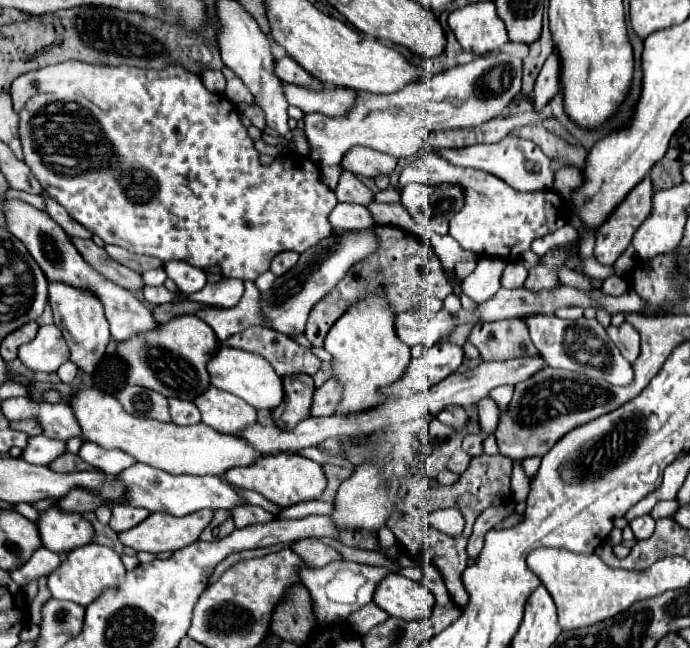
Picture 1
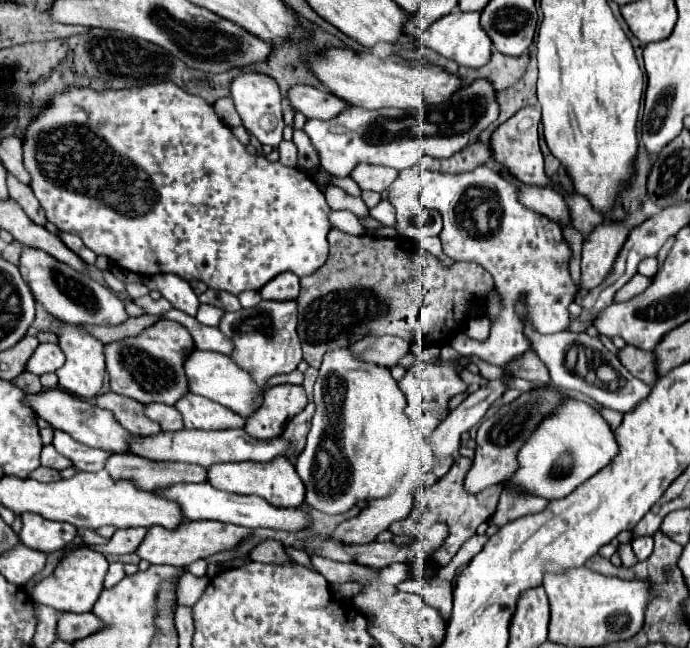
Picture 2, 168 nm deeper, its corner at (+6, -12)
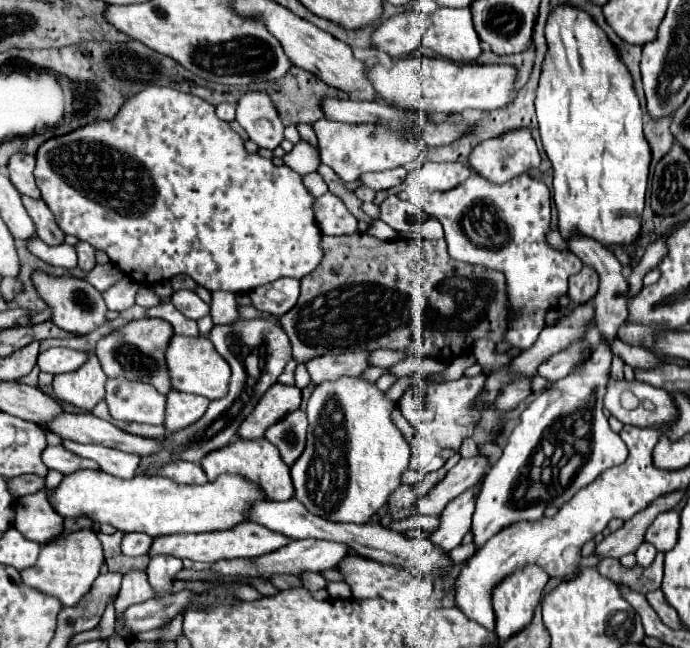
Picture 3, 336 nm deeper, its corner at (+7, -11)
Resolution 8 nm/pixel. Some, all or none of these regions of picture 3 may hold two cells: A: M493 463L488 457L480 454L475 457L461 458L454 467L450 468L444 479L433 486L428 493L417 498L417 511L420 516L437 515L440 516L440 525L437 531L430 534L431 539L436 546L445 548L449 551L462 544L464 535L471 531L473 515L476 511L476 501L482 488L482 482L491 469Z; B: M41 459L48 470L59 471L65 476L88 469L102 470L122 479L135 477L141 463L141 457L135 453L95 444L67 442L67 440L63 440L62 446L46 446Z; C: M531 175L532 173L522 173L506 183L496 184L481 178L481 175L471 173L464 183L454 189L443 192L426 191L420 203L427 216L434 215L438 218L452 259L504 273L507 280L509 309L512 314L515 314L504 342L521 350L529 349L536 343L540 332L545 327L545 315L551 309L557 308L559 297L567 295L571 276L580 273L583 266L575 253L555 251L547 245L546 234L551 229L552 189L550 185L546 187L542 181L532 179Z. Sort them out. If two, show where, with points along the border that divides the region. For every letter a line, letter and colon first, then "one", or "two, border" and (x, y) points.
A: two, border (490, 461), (481, 477), (471, 487), (452, 498), (440, 515)
B: two, border (62, 445), (77, 454), (91, 459), (101, 469)
C: one

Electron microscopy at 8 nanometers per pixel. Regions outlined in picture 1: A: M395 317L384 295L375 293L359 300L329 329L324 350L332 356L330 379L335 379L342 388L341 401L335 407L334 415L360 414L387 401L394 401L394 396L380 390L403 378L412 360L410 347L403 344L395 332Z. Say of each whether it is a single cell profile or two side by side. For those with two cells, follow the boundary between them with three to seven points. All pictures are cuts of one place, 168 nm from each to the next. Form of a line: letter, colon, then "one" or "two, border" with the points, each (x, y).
A: one

